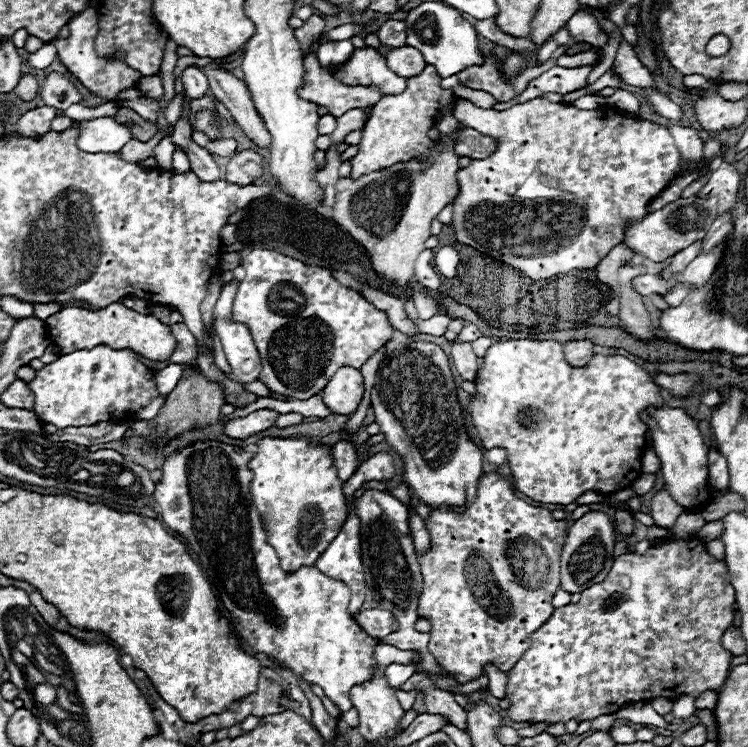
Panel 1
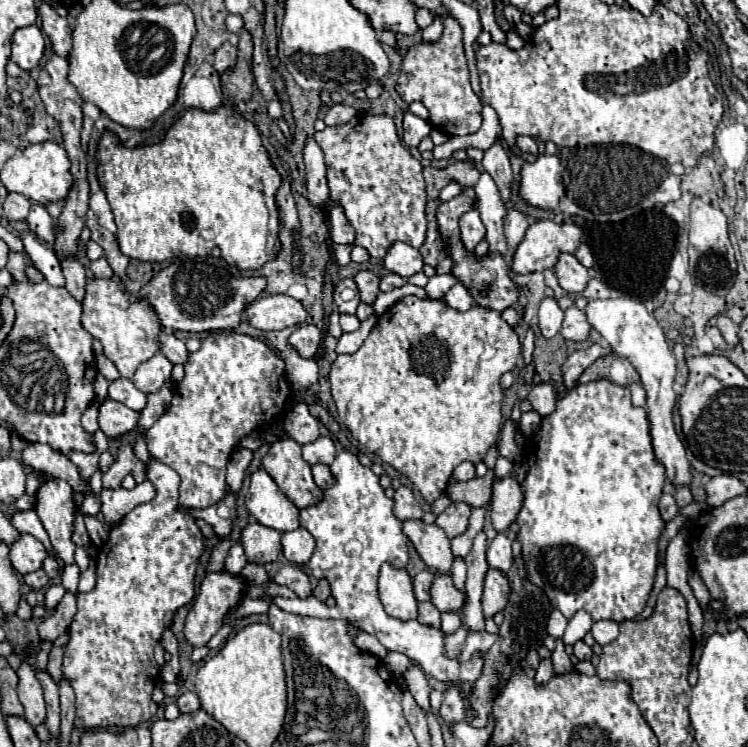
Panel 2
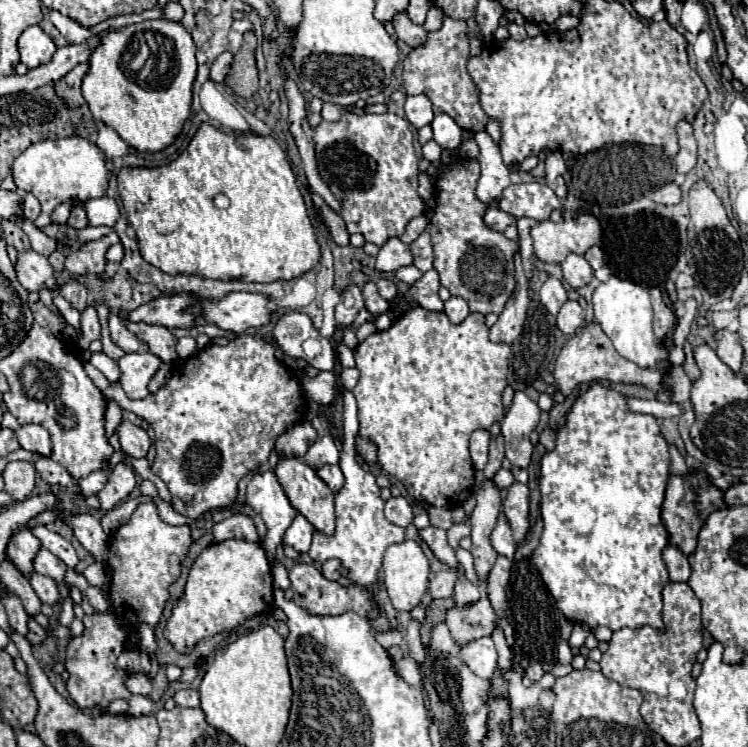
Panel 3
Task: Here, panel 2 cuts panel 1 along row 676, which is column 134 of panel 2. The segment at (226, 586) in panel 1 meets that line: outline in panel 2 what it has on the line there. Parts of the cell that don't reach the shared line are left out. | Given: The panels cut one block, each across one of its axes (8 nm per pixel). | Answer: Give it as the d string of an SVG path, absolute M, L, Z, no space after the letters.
M116 276L110 280L90 280L86 286L86 298L82 306L82 326L102 342L104 354L110 360L114 360L124 378L132 378L136 366L150 360L160 350L160 322L152 306L144 300L130 300L130 296L122 290Z

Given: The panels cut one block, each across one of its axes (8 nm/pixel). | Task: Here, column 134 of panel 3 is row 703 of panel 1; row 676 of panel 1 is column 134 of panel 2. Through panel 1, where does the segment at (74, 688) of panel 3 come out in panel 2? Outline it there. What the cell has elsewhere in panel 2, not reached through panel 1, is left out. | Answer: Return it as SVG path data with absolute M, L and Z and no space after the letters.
M150 460L150 464L148 464L148 476L146 478L154 484L156 496L150 502L136 506L130 514L126 514L122 518L120 524L116 524L110 530L110 538L106 540L106 544L98 552L98 560L96 560L96 586L94 586L94 590L76 596L76 600L78 600L78 612L76 612L72 624L70 624L70 642L68 642L66 650L64 650L62 674L72 682L72 688L76 692L76 722L74 724L78 728L84 728L84 730L108 728L108 726L120 726L120 728L138 726L142 722L148 722L156 714L156 708L158 706L152 702L150 696L152 696L152 690L154 690L154 678L160 676L160 666L158 664L154 666L152 650L154 650L154 644L160 642L162 632L172 624L172 618L174 618L176 610L180 606L186 606L194 598L194 576L196 576L198 558L200 558L202 548L204 548L204 536L202 536L200 528L196 526L196 522L194 522L194 518L190 514L182 514L182 512L176 510L176 506L178 506L178 474L174 474L174 470L170 470L166 464Z

